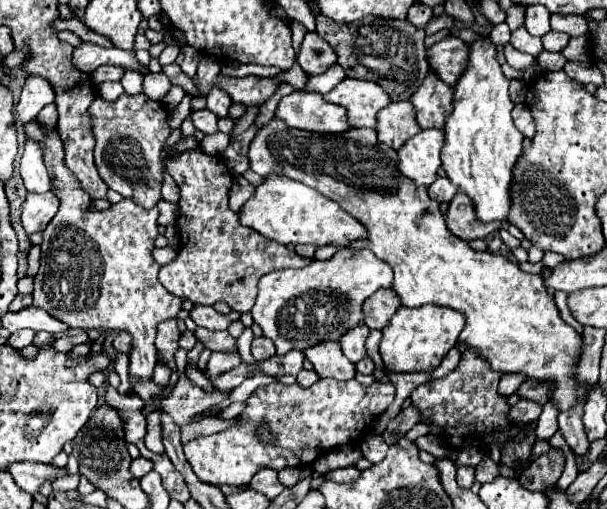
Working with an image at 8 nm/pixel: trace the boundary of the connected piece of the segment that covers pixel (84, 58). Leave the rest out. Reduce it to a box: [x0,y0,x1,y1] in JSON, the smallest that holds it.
[74,43,150,75]

